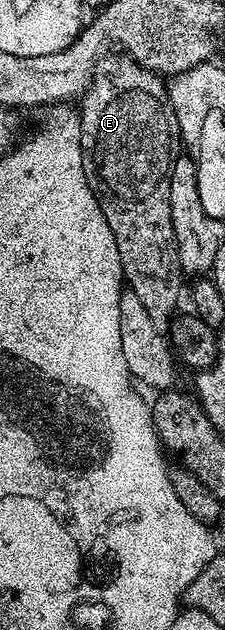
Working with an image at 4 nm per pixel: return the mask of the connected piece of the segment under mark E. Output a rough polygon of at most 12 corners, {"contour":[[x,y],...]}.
{"contour":[[101,58],[87,183],[123,281],[170,328],[183,278],[166,82]]}

